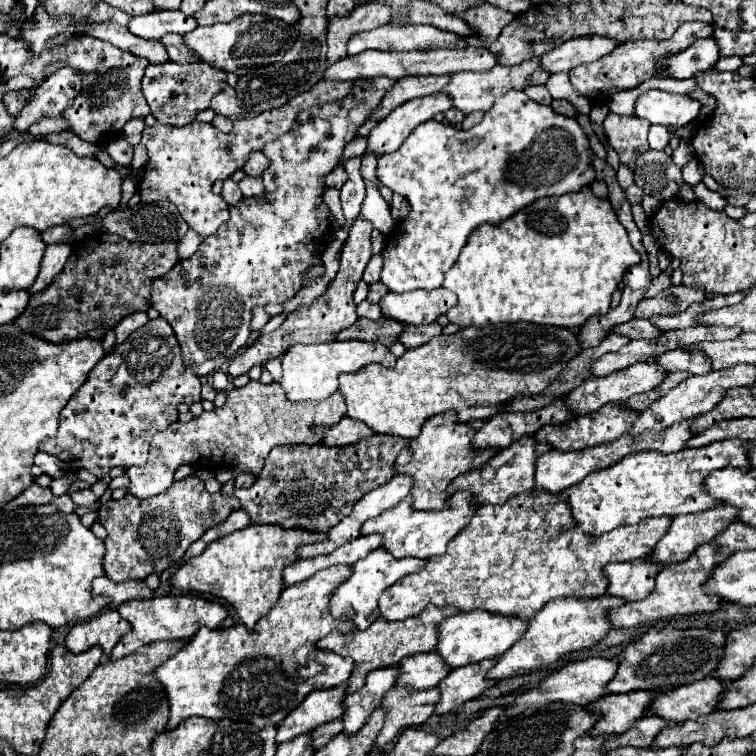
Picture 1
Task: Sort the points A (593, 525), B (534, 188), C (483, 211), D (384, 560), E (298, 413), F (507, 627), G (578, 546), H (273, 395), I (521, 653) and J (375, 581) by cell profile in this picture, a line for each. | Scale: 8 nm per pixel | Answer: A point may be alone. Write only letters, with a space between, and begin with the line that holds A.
A
B C
D J
E H
F
G
I

